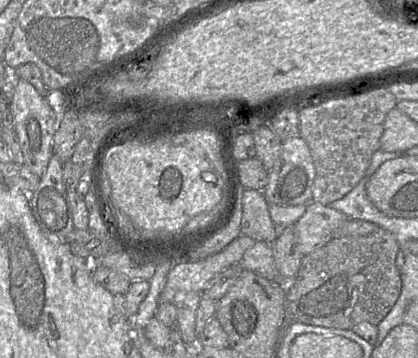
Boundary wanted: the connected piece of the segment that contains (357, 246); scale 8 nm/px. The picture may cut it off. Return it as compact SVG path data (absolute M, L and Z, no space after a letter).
M380 228L368 236L334 238L303 257L296 277L287 288L287 319L307 325L352 329L361 322L378 325L392 310L402 292L401 273L396 265L400 244L389 231Z

